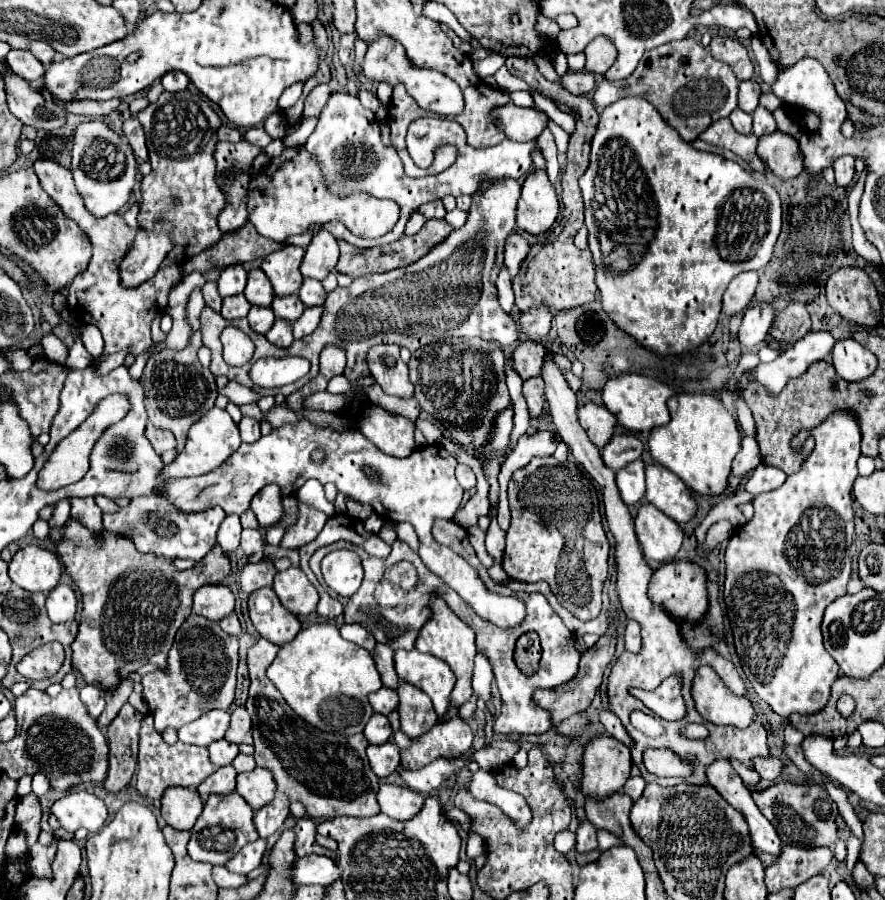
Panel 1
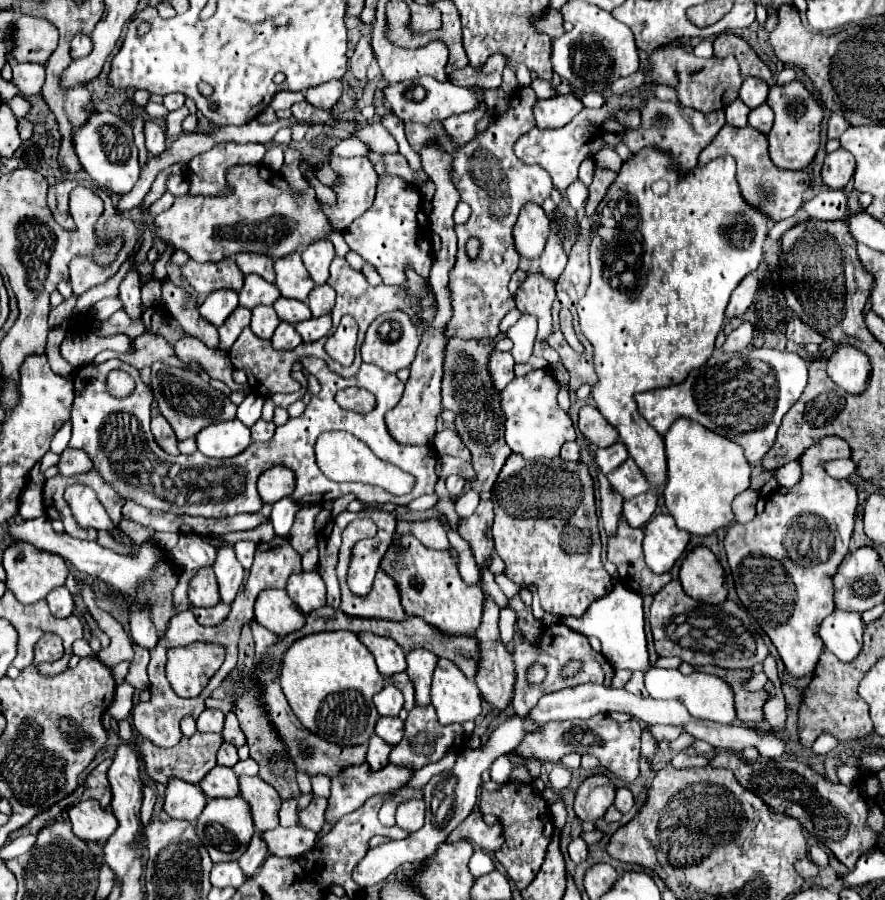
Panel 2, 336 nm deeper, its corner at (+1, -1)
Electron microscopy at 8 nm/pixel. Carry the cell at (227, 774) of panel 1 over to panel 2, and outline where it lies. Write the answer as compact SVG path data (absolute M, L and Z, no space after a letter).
M214 766L214 770L210 770L200 782L200 788L208 798L232 798L240 792L234 770L226 766Z

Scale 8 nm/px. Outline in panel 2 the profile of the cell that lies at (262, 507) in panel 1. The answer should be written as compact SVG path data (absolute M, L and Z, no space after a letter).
M274 466L258 478L258 494L264 504L274 504L290 496L294 490L294 474L284 466Z

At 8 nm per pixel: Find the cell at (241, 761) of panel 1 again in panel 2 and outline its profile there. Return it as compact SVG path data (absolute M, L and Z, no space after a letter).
M248 758L248 760L240 760L240 762L234 766L234 772L236 772L238 776L242 776L242 774L256 776L256 774L258 774L258 764L256 764L252 758Z

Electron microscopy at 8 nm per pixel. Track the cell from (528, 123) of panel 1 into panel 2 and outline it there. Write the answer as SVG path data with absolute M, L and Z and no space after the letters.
M552 96L548 100L538 100L534 104L534 118L540 130L566 126L580 110L582 102L578 96Z

